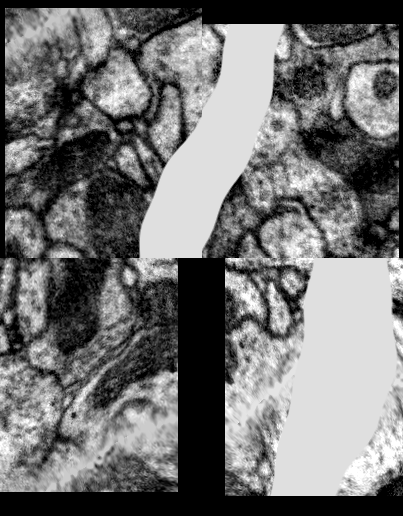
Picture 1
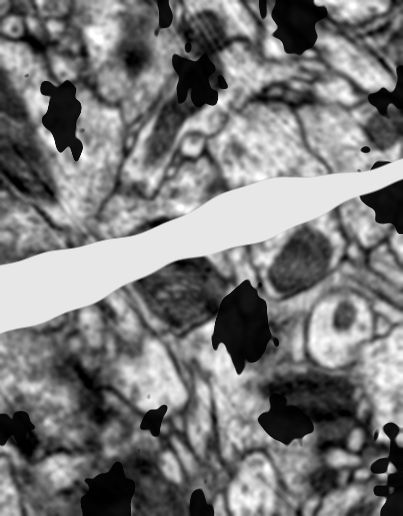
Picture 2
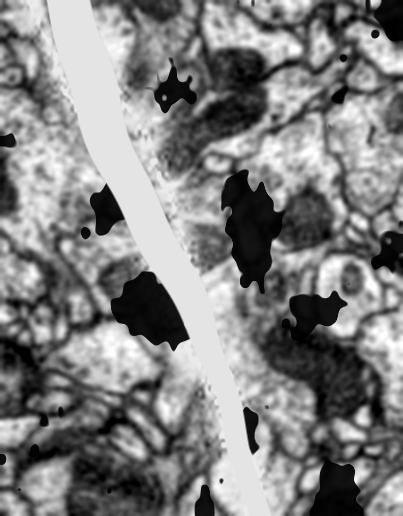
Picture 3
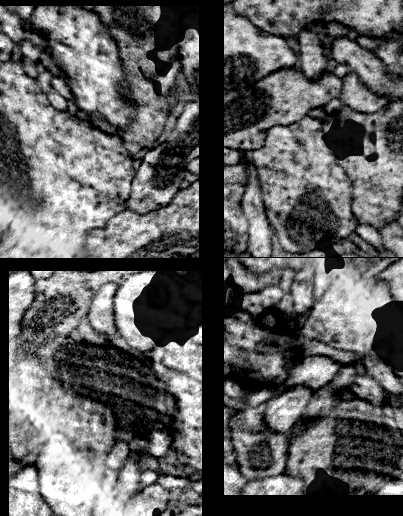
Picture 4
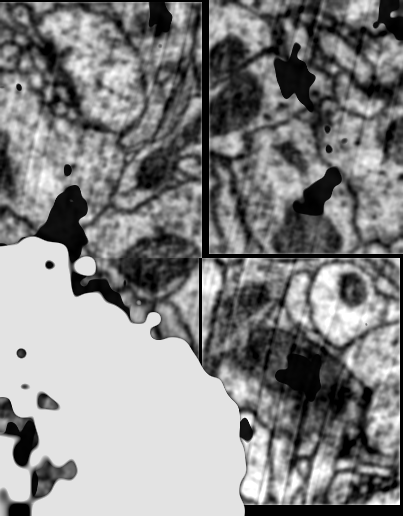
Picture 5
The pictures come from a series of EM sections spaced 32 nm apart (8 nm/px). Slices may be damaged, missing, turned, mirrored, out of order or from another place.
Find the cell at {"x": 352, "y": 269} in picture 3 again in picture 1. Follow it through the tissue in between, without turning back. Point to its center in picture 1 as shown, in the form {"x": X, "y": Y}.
{"x": 377, "y": 94}

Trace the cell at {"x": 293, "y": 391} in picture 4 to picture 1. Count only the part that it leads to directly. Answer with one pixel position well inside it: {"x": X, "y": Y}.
{"x": 14, "y": 156}

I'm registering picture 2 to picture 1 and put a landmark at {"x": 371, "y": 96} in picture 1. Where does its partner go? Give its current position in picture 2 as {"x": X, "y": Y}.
{"x": 331, "y": 333}

